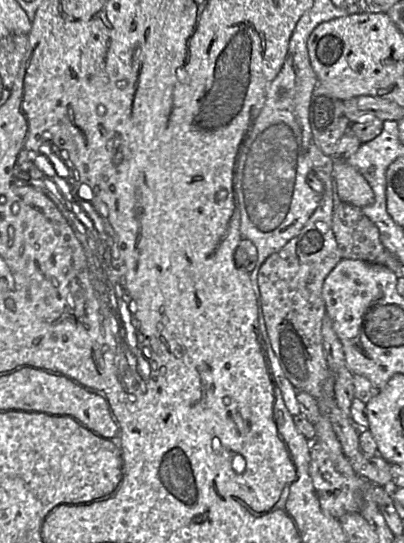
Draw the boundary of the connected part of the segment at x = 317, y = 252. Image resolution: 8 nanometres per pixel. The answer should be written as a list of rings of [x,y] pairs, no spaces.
[[[314,142],[310,144],[307,154],[312,164],[312,172],[324,186],[321,201],[299,234],[262,264],[258,274],[258,287],[267,339],[283,375],[297,392],[306,392],[317,400],[319,410],[328,417],[345,456],[350,458],[361,452],[358,428],[350,418],[343,416],[335,402],[318,400],[322,398],[323,383],[330,375],[321,337],[322,321],[326,315],[322,287],[325,278],[342,260],[332,230],[334,159],[326,156]]]

